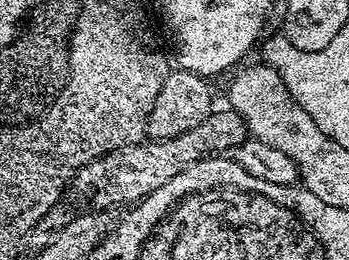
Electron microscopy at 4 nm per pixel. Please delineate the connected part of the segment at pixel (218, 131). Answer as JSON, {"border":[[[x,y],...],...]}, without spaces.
{"border":[[[232,109],[225,110],[215,110],[196,129],[190,129],[171,139],[143,141],[102,156],[78,171],[72,184],[73,190],[87,195],[98,209],[113,208],[113,203],[132,205],[145,199],[153,191],[160,189],[160,185],[168,185],[172,177],[184,173],[192,165],[233,152],[235,147],[245,142],[248,138],[245,121]]]}

